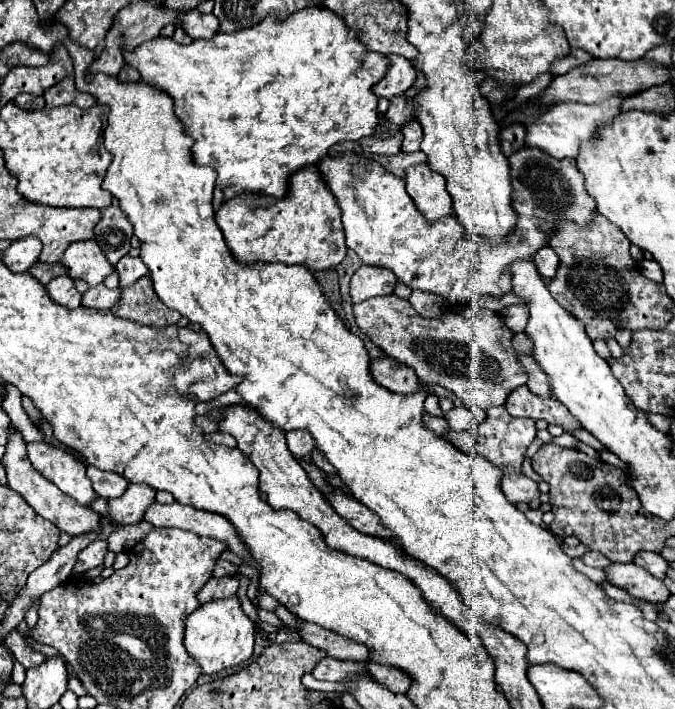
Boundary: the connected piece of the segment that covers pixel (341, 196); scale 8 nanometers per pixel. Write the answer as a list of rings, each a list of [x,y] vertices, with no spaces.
[[[524,147],[516,151],[510,157],[510,177],[512,177],[512,203],[518,213],[518,227],[516,235],[508,237],[466,237],[464,229],[458,227],[456,217],[446,217],[446,221],[436,221],[428,223],[420,211],[416,209],[412,197],[406,193],[404,179],[394,177],[392,173],[384,173],[384,168],[379,163],[360,158],[358,155],[340,155],[332,157],[326,155],[322,157],[318,165],[326,185],[334,193],[340,209],[342,209],[342,223],[344,223],[344,233],[346,233],[346,245],[348,249],[354,249],[362,263],[366,265],[378,265],[394,271],[398,281],[406,283],[412,291],[428,291],[444,297],[448,303],[460,303],[460,301],[476,301],[478,297],[490,295],[490,297],[502,297],[506,295],[512,285],[510,285],[510,273],[506,271],[506,265],[514,263],[516,259],[528,259],[534,257],[534,253],[548,245],[548,235],[554,229],[556,219],[570,219],[576,221],[578,225],[586,225],[592,221],[592,213],[596,209],[596,201],[586,193],[584,189],[584,177],[578,173],[578,167],[572,159],[554,159],[540,149],[530,149]]]

